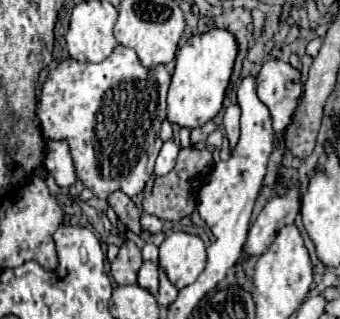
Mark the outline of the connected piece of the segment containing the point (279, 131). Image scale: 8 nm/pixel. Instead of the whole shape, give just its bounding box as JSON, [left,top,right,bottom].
[256,60,302,146]

